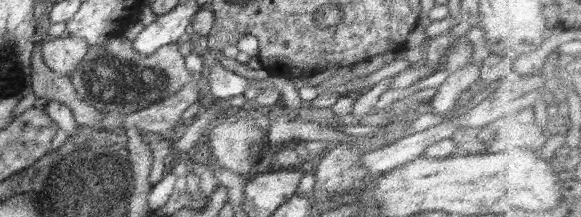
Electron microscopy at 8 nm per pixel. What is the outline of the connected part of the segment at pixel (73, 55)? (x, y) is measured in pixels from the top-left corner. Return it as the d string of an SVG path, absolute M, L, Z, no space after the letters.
M58 37L55 41L47 41L40 45L40 53L44 63L61 78L68 79L90 46L85 39L80 37Z

